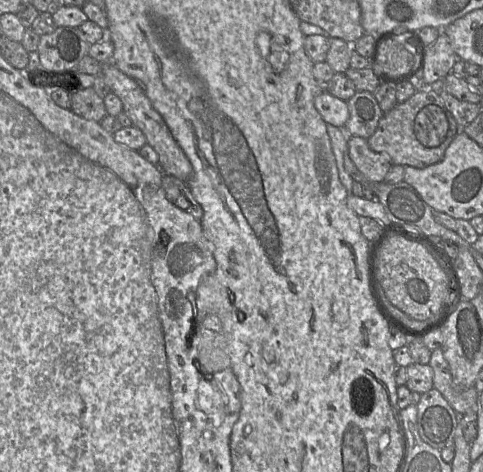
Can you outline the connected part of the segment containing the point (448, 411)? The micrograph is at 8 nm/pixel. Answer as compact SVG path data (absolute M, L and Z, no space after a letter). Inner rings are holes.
M435 388L421 394L417 404L417 428L424 442L441 451L454 446L457 413Z

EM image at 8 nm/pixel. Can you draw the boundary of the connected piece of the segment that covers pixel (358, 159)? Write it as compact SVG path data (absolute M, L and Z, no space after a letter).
M352 135L347 140L349 157L356 168L371 182L382 182L393 165L387 154L373 151L367 139Z

